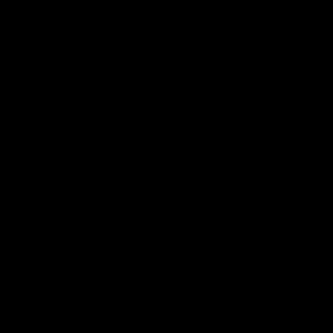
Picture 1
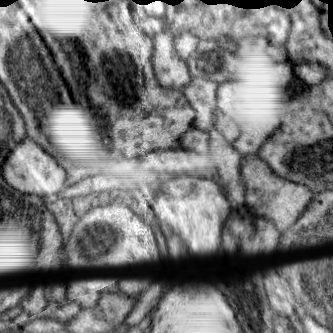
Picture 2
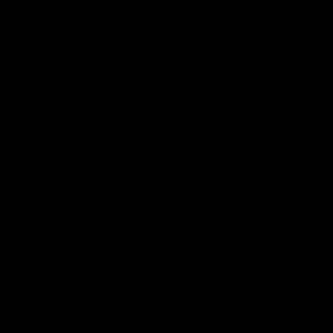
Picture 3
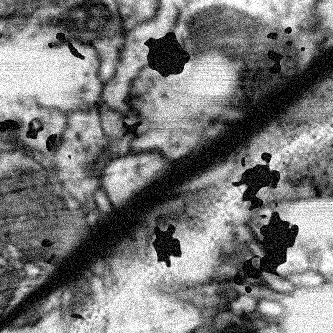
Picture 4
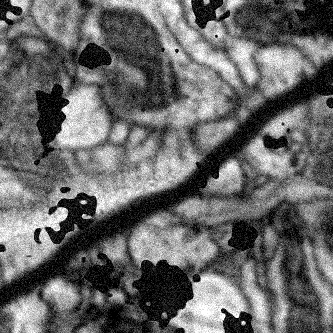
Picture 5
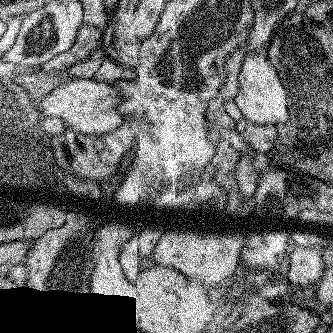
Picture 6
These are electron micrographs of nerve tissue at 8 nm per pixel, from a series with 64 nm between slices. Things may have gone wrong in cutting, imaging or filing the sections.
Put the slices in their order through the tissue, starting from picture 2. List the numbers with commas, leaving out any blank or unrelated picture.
2, 4, 5, 6

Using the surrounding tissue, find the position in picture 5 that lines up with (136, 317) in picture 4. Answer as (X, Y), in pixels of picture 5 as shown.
(204, 294)

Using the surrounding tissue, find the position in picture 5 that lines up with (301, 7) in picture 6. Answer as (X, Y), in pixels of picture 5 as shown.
(33, 41)

